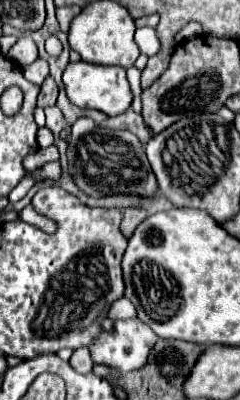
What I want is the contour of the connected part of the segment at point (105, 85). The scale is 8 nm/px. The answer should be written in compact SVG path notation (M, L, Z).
M76 61L76 63L68 63L62 81L66 87L68 99L78 107L98 109L106 115L120 115L132 103L130 83L128 83L126 71L122 67L106 67L106 65L92 65L86 61Z

